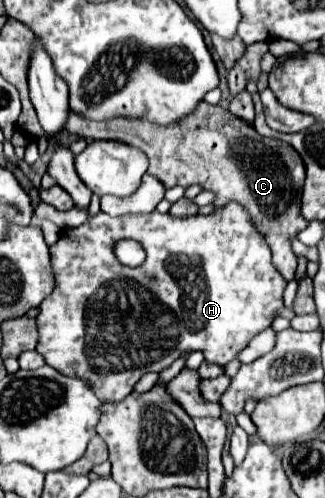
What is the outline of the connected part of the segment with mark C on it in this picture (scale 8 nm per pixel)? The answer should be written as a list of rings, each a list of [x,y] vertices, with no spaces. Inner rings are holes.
[[[199,102],[191,114],[167,126],[125,116],[109,118],[107,122],[95,122],[69,110],[65,130],[85,140],[117,140],[143,150],[149,158],[147,172],[157,176],[165,188],[189,188],[197,184],[215,194],[215,212],[229,202],[241,204],[249,212],[257,232],[267,240],[277,272],[287,282],[295,278],[297,256],[291,250],[291,240],[309,222],[301,216],[299,206],[305,180],[303,160],[297,164],[297,152],[289,144],[259,136],[255,128],[243,124],[243,120],[235,120],[235,116],[221,106],[211,106],[207,102]]]

